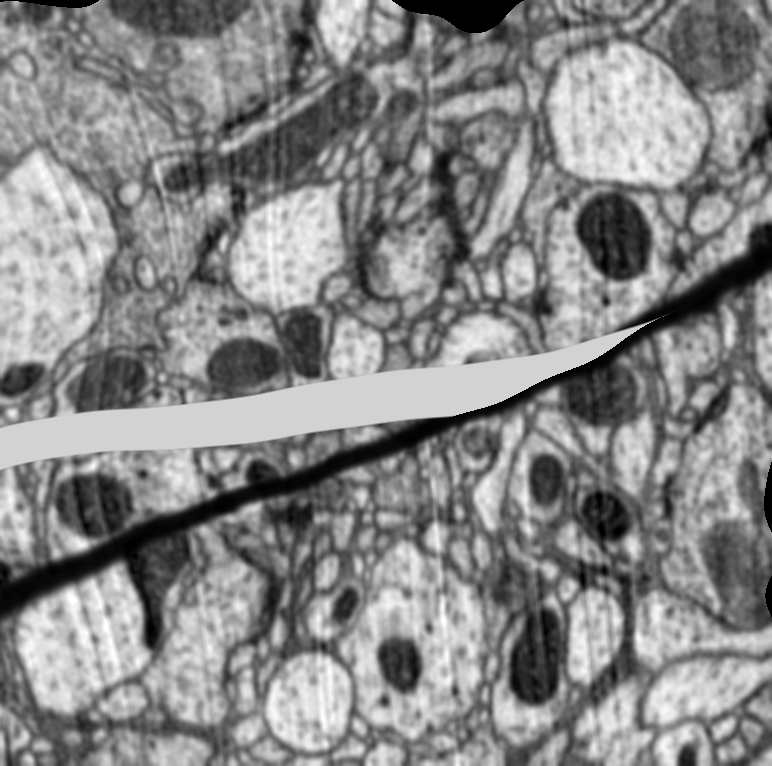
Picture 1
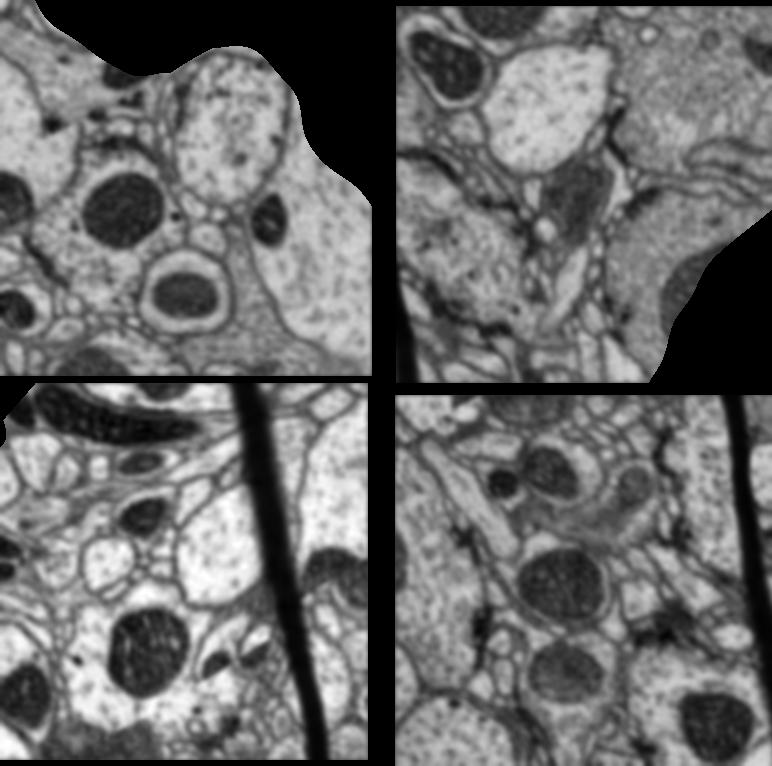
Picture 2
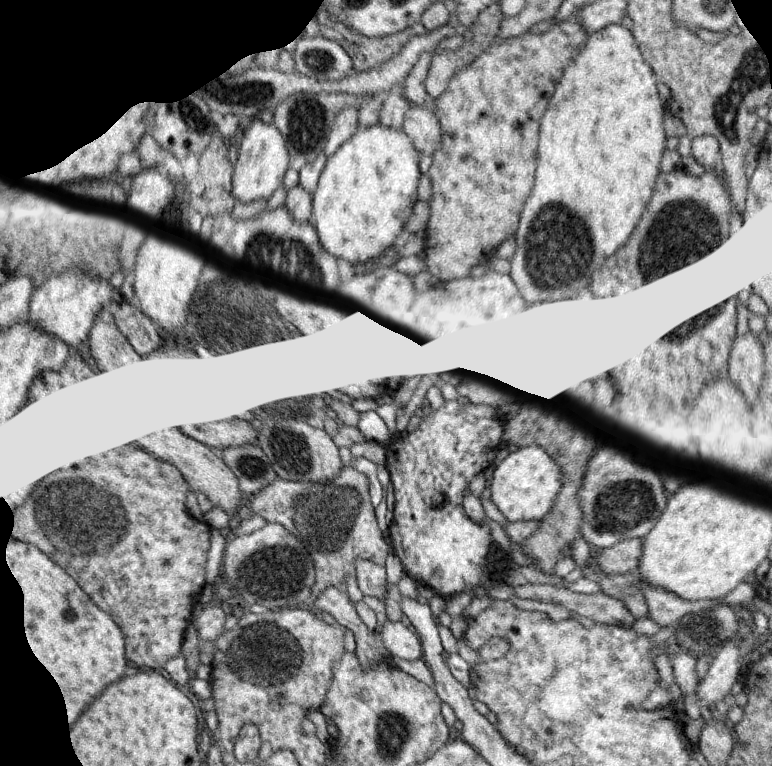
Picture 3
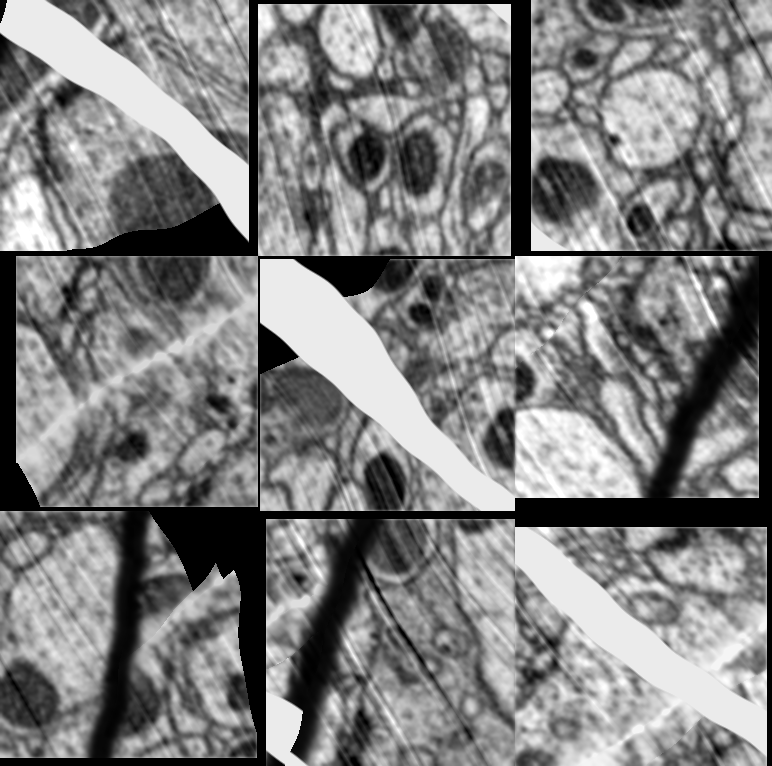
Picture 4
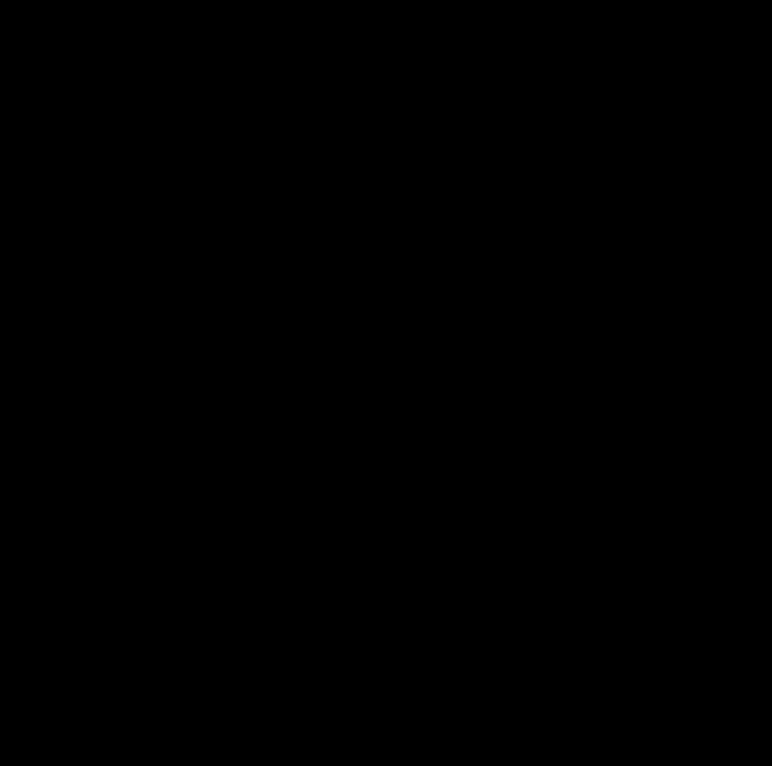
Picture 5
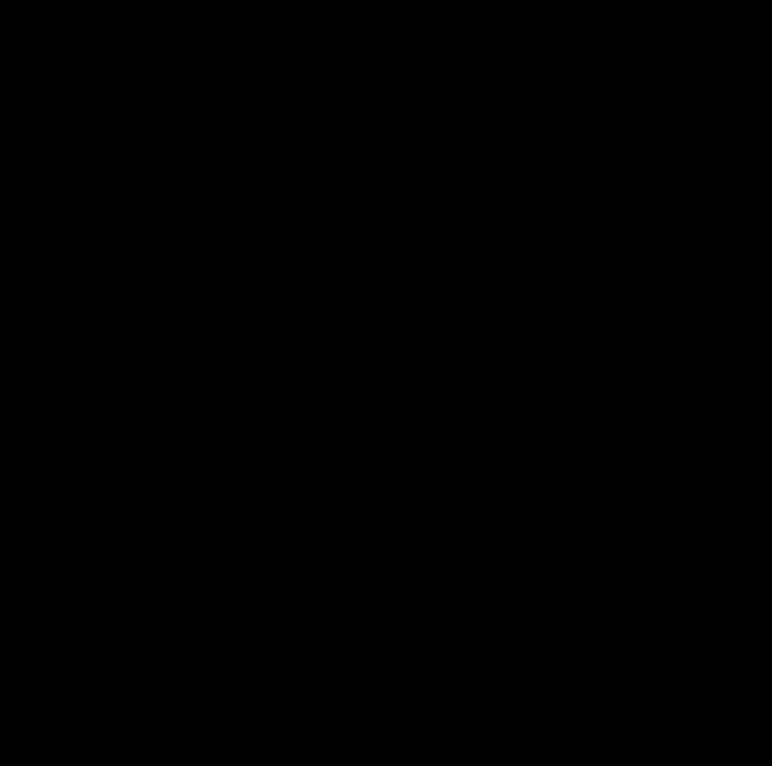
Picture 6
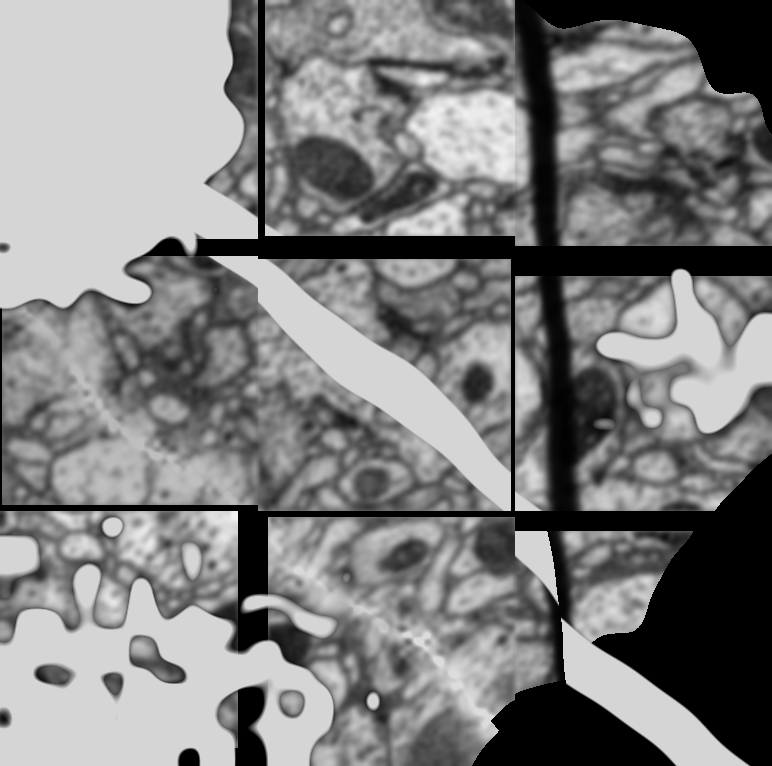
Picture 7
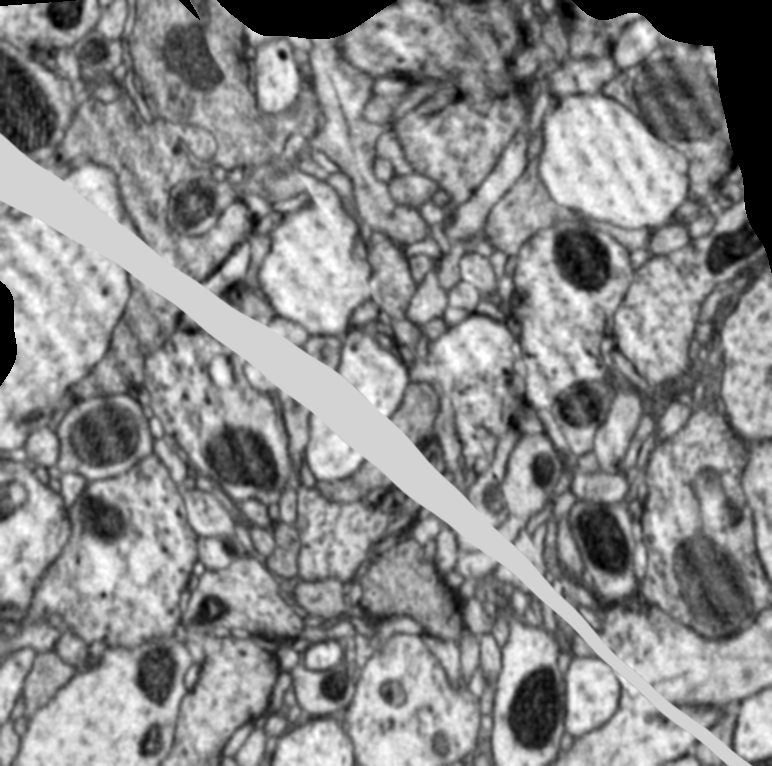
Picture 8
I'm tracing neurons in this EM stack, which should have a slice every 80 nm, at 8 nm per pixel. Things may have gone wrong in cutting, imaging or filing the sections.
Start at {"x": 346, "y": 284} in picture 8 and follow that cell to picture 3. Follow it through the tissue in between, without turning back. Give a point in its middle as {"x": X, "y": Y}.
{"x": 715, "y": 536}

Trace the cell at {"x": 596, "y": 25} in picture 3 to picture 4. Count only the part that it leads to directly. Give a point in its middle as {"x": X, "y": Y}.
{"x": 18, "y": 552}

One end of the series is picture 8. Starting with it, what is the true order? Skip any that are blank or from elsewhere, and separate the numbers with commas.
8, 7, 1, 4, 2, 3

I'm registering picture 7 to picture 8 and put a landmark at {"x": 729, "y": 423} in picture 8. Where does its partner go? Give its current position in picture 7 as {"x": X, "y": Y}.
{"x": 549, "y": 676}

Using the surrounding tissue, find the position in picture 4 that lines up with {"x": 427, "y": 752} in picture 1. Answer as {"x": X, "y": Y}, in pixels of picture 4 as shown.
{"x": 473, "y": 369}

